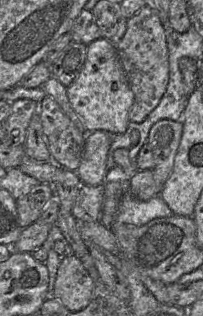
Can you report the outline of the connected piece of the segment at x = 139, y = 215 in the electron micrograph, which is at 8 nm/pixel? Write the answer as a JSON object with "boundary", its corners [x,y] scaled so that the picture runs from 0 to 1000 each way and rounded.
{"boundary":[[[567,525],[512,566],[512,639],[498,706],[542,722],[576,693],[586,703],[700,715],[754,693],[852,677],[788,614],[724,636],[690,636],[640,611],[640,566],[670,551],[675,525]]]}

